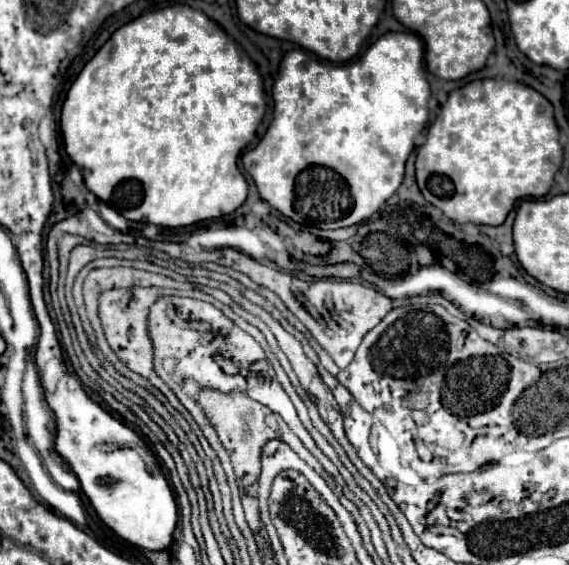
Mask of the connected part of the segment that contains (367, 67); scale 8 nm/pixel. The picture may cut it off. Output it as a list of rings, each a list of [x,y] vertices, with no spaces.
[[[385,33],[359,59],[343,63],[343,65],[323,63],[323,61],[307,55],[303,49],[293,49],[283,57],[281,67],[279,67],[279,77],[273,85],[273,101],[275,101],[273,121],[271,121],[267,133],[263,135],[263,139],[259,141],[259,145],[241,157],[243,167],[253,177],[261,197],[271,207],[275,207],[285,217],[289,217],[289,219],[305,225],[305,227],[341,229],[341,227],[361,223],[363,219],[369,219],[373,213],[377,213],[377,209],[399,189],[399,185],[403,181],[403,173],[405,173],[405,161],[415,147],[413,139],[423,131],[423,127],[429,119],[429,111],[427,111],[429,95],[431,95],[429,83],[427,83],[425,71],[423,71],[423,41],[415,33]]]

